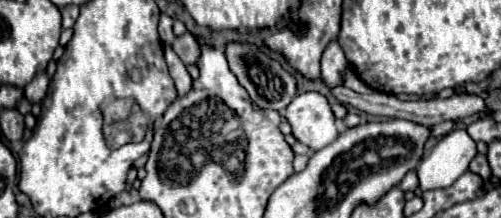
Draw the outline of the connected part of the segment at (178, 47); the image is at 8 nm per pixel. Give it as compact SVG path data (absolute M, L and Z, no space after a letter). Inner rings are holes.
M185 33L181 37L175 37L173 41L173 51L179 55L179 59L185 65L193 65L199 57L199 45L191 33Z

